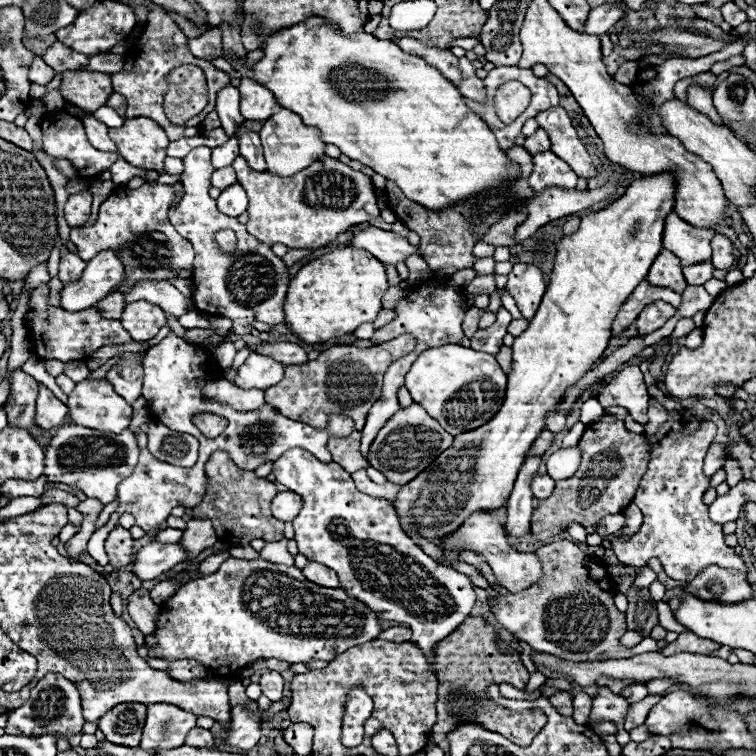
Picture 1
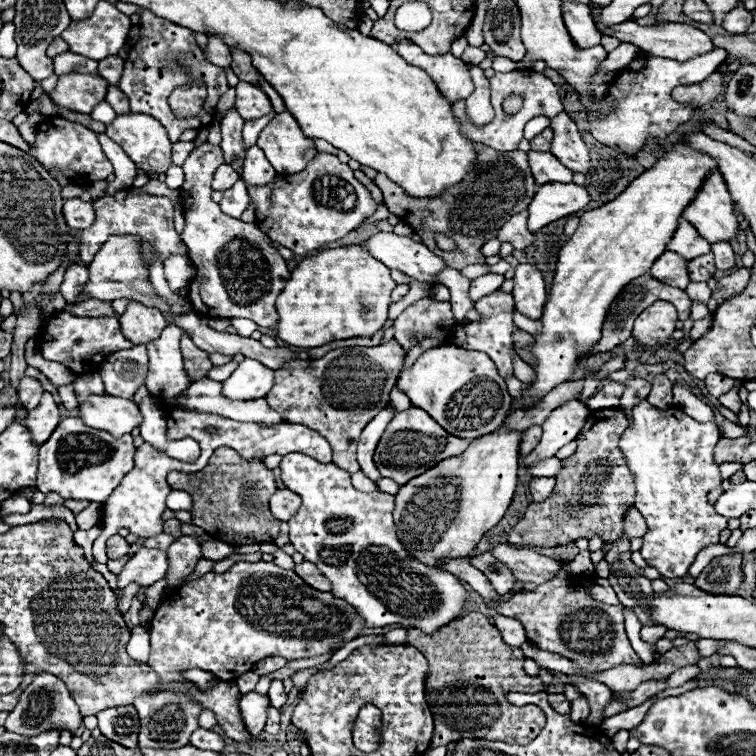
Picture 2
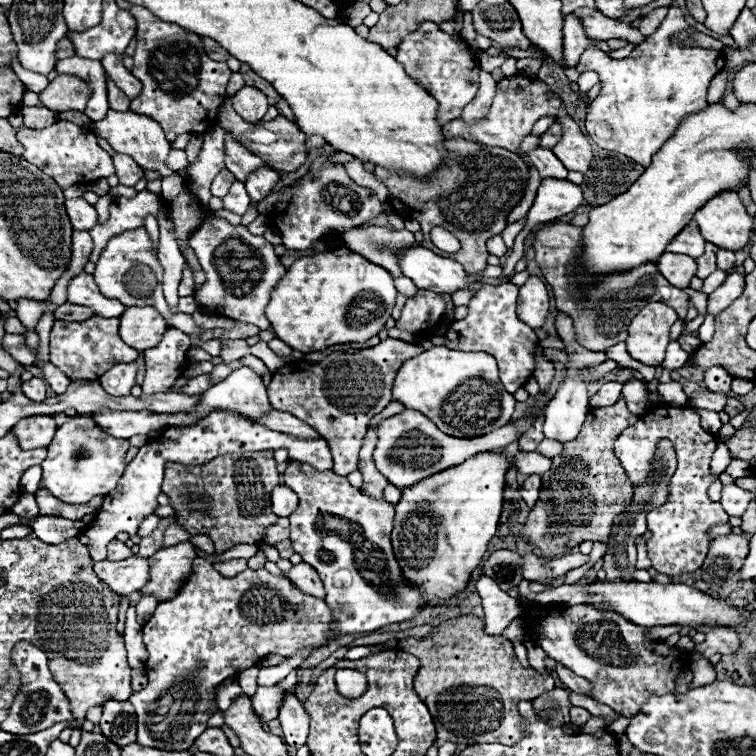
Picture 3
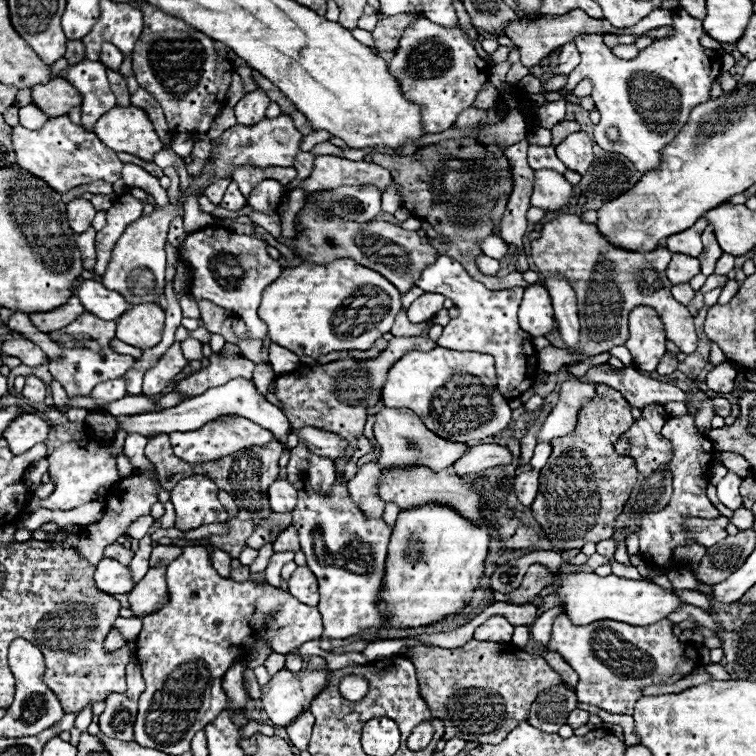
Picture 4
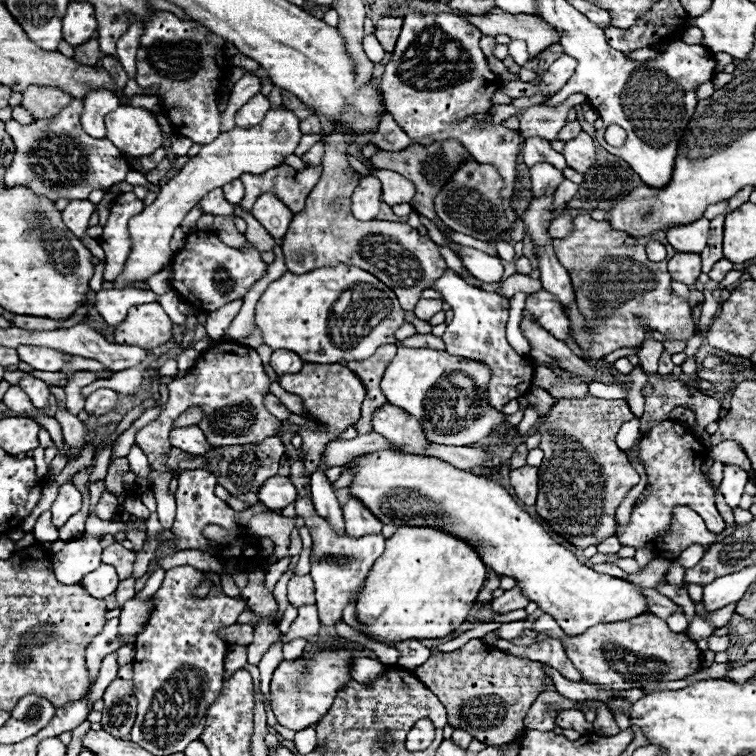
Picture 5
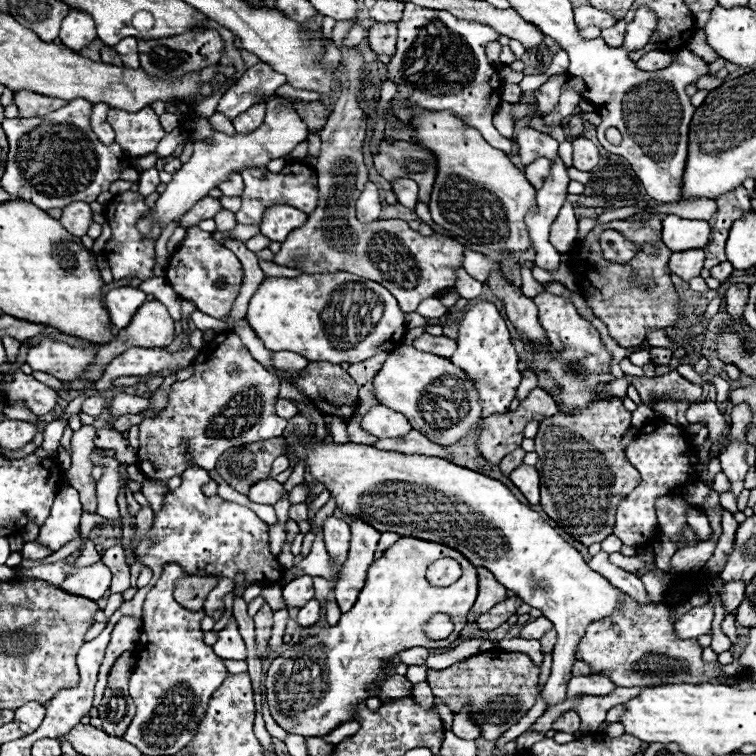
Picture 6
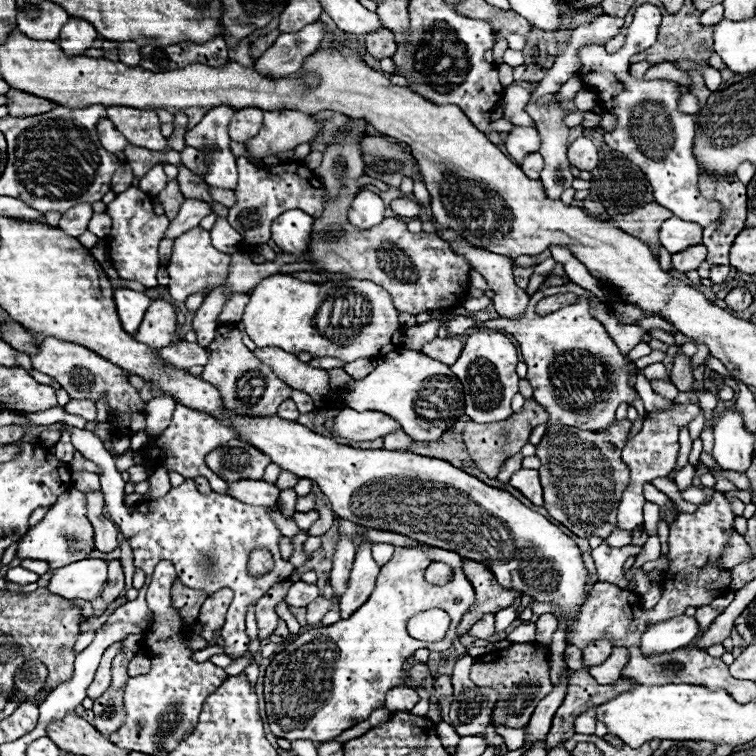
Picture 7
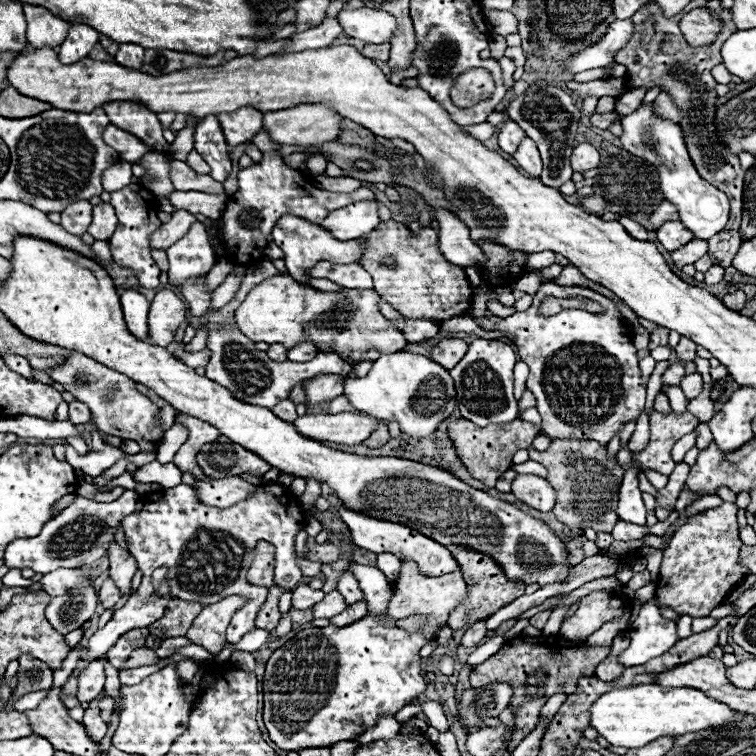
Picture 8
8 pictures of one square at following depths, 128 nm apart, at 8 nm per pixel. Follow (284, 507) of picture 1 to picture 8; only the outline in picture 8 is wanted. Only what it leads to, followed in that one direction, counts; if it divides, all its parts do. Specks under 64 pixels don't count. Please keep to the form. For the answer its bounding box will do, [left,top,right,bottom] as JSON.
[194,478,258,506]

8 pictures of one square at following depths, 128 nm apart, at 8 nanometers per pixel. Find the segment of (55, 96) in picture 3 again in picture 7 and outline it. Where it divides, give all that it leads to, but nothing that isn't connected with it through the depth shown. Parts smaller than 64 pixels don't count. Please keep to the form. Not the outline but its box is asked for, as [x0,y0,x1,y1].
[6,88,58,118]

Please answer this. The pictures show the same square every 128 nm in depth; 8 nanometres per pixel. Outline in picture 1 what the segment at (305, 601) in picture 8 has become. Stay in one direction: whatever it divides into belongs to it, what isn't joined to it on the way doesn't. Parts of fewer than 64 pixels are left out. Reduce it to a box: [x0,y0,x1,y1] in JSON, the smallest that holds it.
[302,562,340,588]

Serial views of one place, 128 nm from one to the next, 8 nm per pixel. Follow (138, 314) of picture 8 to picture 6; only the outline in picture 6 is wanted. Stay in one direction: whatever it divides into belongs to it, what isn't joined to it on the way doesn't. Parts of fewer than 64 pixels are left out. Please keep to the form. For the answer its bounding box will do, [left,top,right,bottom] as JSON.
[104,286,146,328]

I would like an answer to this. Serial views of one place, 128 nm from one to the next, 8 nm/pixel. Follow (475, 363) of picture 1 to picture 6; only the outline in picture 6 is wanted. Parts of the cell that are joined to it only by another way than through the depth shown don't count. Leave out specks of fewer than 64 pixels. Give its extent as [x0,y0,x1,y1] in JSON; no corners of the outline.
[374,344,482,444]

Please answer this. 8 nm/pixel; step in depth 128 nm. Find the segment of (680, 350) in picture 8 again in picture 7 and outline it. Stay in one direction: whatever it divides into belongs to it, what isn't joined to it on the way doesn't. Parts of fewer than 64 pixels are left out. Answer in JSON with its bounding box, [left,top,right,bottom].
[670,350,696,392]

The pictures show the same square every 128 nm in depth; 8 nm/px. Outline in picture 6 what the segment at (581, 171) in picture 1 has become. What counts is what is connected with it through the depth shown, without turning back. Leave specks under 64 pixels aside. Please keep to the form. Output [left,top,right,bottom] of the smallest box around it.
[572,136,598,172]

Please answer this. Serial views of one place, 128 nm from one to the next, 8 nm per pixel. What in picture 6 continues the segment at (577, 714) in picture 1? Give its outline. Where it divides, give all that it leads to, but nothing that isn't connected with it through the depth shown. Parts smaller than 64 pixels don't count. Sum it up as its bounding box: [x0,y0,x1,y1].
[552,712,580,734]

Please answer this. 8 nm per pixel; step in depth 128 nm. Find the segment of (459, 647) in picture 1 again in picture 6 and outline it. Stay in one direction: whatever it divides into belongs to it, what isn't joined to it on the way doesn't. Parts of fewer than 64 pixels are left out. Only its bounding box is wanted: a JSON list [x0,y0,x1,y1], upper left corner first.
[426,648,540,742]

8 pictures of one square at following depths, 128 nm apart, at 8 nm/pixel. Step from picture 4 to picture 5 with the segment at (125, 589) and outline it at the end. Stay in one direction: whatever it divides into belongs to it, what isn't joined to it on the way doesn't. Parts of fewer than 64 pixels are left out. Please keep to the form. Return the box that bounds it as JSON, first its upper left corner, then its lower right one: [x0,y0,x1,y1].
[82,564,118,598]

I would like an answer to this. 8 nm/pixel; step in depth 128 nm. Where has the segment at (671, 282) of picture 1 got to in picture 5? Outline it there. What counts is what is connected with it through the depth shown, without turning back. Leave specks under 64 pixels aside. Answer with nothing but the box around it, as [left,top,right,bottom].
[668,254,700,286]

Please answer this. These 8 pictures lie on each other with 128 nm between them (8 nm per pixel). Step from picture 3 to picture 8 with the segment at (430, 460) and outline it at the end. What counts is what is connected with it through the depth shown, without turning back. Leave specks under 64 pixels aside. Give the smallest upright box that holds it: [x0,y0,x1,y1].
[294,412,380,444]

